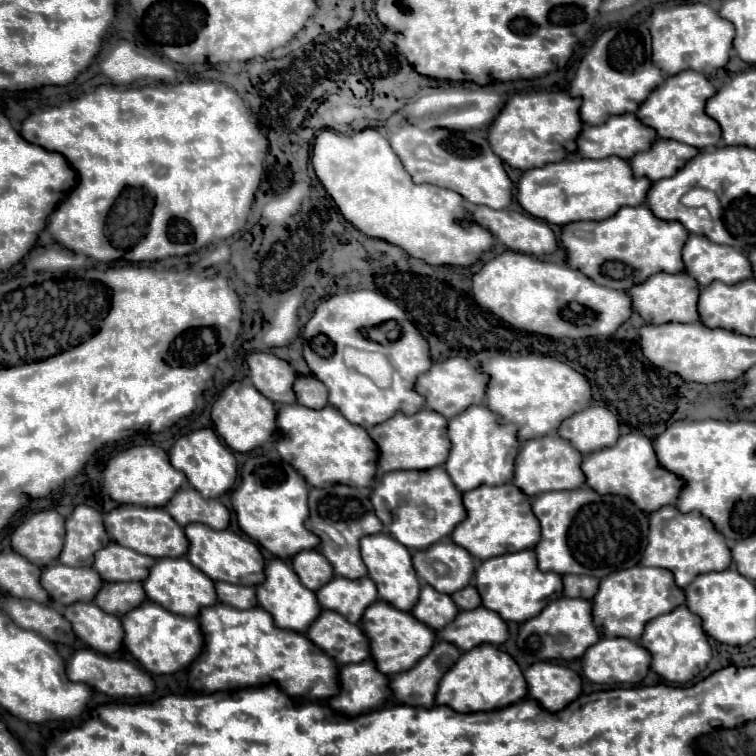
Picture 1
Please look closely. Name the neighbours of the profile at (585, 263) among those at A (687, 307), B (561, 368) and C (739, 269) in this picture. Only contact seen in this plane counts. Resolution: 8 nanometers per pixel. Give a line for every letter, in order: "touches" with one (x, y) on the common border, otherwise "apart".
A: touches (652, 275)
B: apart
C: touches (682, 255)

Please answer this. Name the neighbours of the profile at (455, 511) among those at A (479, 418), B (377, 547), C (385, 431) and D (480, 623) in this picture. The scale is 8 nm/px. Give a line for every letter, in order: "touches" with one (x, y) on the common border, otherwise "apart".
A: touches (451, 480)
B: touches (398, 541)
C: touches (411, 470)
D: apart

